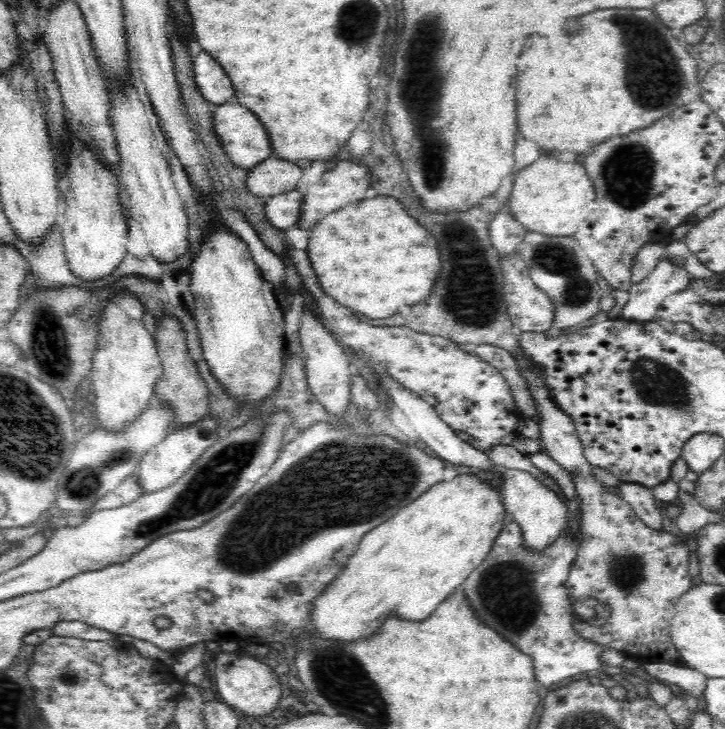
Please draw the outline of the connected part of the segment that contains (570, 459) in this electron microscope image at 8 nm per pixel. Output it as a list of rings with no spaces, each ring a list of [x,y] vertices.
[[[520,353],[517,365],[541,418],[538,426],[544,452],[572,473],[575,498],[580,499],[580,546],[565,582],[565,595],[574,596],[574,600],[594,597],[611,608],[611,615],[603,626],[591,628],[588,623],[577,621],[574,630],[582,638],[619,650],[641,664],[682,665],[681,656],[671,641],[670,630],[678,599],[693,587],[686,543],[672,533],[646,526],[615,488],[606,488],[598,482],[593,474],[593,464],[584,456],[573,420],[553,401],[541,371],[524,353]]]

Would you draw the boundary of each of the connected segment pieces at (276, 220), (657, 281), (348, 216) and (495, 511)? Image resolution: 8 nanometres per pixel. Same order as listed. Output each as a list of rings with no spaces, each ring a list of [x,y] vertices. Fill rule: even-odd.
[[[296,189],[269,197],[265,204],[265,217],[278,229],[286,230],[296,226],[302,214],[304,194]]]
[[[670,258],[662,259],[656,268],[638,284],[632,284],[621,301],[624,302],[620,318],[628,321],[652,321],[663,300],[676,292],[688,290],[693,276]]]
[[[380,196],[348,203],[328,214],[314,226],[306,250],[326,294],[370,318],[388,318],[400,306],[416,304],[430,294],[442,270],[436,244],[432,234],[404,210],[400,200]]]
[[[462,474],[450,480],[450,482],[441,481],[431,486],[424,494],[420,495],[420,498],[412,501],[412,504],[408,504],[404,510],[396,512],[388,522],[384,522],[382,526],[370,530],[370,534],[362,537],[360,544],[356,552],[348,558],[344,570],[340,570],[340,574],[334,578],[334,584],[330,584],[330,588],[316,596],[316,600],[312,602],[311,620],[309,626],[316,628],[316,634],[322,636],[322,638],[338,638],[338,640],[362,640],[366,636],[372,636],[377,633],[379,628],[383,625],[383,622],[388,618],[401,618],[406,621],[422,621],[428,618],[436,607],[444,602],[442,598],[448,598],[454,591],[459,590],[461,584],[470,576],[470,573],[488,556],[488,553],[492,550],[492,545],[498,534],[502,532],[506,520],[506,509],[502,499],[500,498],[500,490],[494,488],[494,484],[488,484],[486,480],[480,480],[478,476],[474,474]]]

